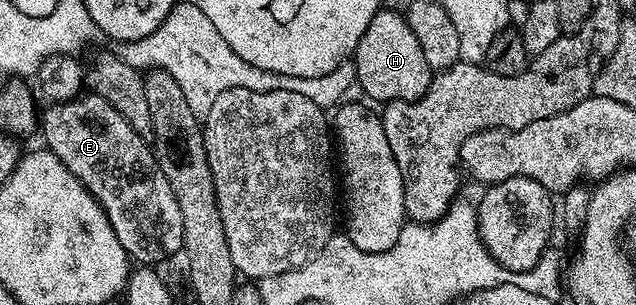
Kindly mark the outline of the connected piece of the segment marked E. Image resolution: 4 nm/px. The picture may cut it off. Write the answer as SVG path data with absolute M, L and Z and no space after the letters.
M82 93L76 99L62 103L49 103L39 115L39 135L45 138L44 146L67 165L71 173L87 190L97 198L99 205L107 213L119 243L137 265L161 265L176 250L184 248L183 213L179 213L179 201L175 201L175 193L171 193L171 185L167 185L167 177L157 164L153 148L146 136L135 133L131 125L127 125L127 117L111 105L103 97L92 93Z

